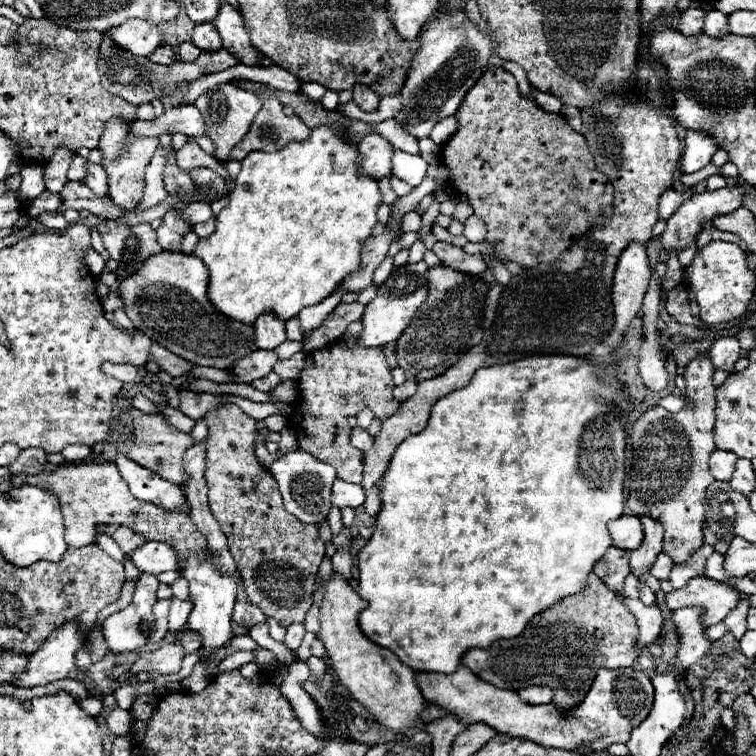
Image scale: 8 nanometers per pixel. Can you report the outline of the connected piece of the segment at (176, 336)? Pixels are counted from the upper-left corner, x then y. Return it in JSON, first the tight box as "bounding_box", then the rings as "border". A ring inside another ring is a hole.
{"bounding_box":[119,253,257,369],"border":[[[187,253],[153,255],[149,263],[119,285],[119,297],[125,303],[131,323],[155,343],[193,365],[231,369],[235,361],[257,351],[255,327],[239,323],[219,313],[207,297],[209,269],[205,263]]]}

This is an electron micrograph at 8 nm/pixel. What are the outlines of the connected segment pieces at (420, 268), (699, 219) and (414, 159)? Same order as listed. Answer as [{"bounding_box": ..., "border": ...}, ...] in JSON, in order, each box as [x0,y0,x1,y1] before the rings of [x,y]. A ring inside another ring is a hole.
[{"bounding_box":[357,261,427,347],"border":[[[419,261],[415,265],[403,265],[403,267],[395,269],[385,279],[385,283],[379,285],[377,297],[371,303],[367,303],[365,313],[361,317],[363,331],[357,339],[359,347],[383,347],[383,345],[399,339],[401,331],[409,325],[417,307],[425,301],[425,271],[427,271],[425,261]]]},{"bounding_box":[661,187,745,253],"border":[[[723,187],[723,189],[717,189],[717,191],[705,191],[705,193],[701,193],[701,195],[693,195],[689,201],[685,201],[685,203],[677,209],[675,215],[669,217],[667,229],[665,229],[663,237],[661,237],[663,249],[665,249],[665,251],[675,251],[675,253],[679,253],[681,249],[693,245],[695,239],[697,239],[697,235],[699,235],[707,225],[711,225],[717,215],[733,213],[733,211],[741,205],[741,195],[743,195],[743,193],[745,193],[745,189],[741,189],[741,187],[733,187],[733,189]]]},{"bounding_box":[391,149,429,187],"border":[[[395,149],[395,157],[393,157],[393,169],[391,173],[403,181],[407,181],[411,187],[417,187],[425,173],[427,173],[429,163],[421,157],[421,155],[409,155],[403,153],[399,149]]]}]

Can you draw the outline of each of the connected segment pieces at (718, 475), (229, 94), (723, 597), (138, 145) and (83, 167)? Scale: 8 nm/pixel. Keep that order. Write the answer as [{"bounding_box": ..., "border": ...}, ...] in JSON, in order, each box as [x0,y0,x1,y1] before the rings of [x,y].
[{"bounding_box":[709,449,737,481],"border":[[[715,449],[715,451],[711,453],[711,459],[709,459],[709,469],[711,469],[711,473],[713,473],[715,479],[729,481],[731,475],[733,475],[735,461],[737,461],[737,455],[733,455],[733,451]]]},{"bounding_box":[195,83,261,159],"border":[[[223,83],[223,85],[219,85],[217,89],[209,89],[207,93],[203,93],[197,101],[195,101],[195,107],[201,111],[201,115],[203,115],[203,121],[205,121],[205,125],[207,125],[207,137],[215,143],[215,157],[217,159],[227,159],[227,155],[229,155],[229,151],[243,139],[243,135],[249,131],[249,125],[253,123],[253,119],[257,117],[257,113],[259,113],[259,109],[261,109],[261,101],[253,95],[253,93],[249,93],[249,91],[245,91],[245,89],[241,89],[241,87],[237,87],[237,85],[233,85],[233,83]]]},{"bounding_box":[665,577,737,627],"border":[[[695,577],[685,587],[665,595],[665,603],[671,611],[681,607],[701,607],[701,623],[707,627],[725,619],[725,615],[737,605],[737,591],[725,583],[707,577]]]},{"bounding_box":[99,119,159,211],"border":[[[111,119],[105,127],[105,133],[99,141],[99,149],[103,149],[103,167],[109,175],[109,197],[117,207],[123,211],[131,211],[139,205],[143,191],[145,191],[145,167],[149,165],[149,159],[153,157],[153,151],[159,145],[157,137],[127,141],[129,125],[121,123],[119,119]]]},{"bounding_box":[67,155,87,181],"border":[[[75,155],[75,157],[73,157],[73,163],[71,163],[71,167],[69,167],[67,177],[69,177],[71,181],[81,181],[81,179],[85,177],[85,171],[87,171],[87,161],[85,161],[83,157]]]}]

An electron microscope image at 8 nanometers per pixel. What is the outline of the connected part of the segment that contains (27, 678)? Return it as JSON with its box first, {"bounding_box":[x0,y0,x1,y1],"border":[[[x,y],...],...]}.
{"bounding_box":[15,621,95,693],"border":[[[67,621],[65,625],[57,627],[47,639],[45,643],[35,651],[31,653],[31,659],[29,659],[29,667],[23,675],[17,677],[17,683],[15,685],[21,685],[21,687],[35,687],[35,685],[47,685],[47,683],[53,683],[53,681],[61,681],[61,679],[75,679],[75,681],[81,681],[89,693],[95,693],[95,681],[77,669],[75,665],[75,653],[85,645],[85,639],[87,639],[87,633],[79,627],[77,621]]]}

